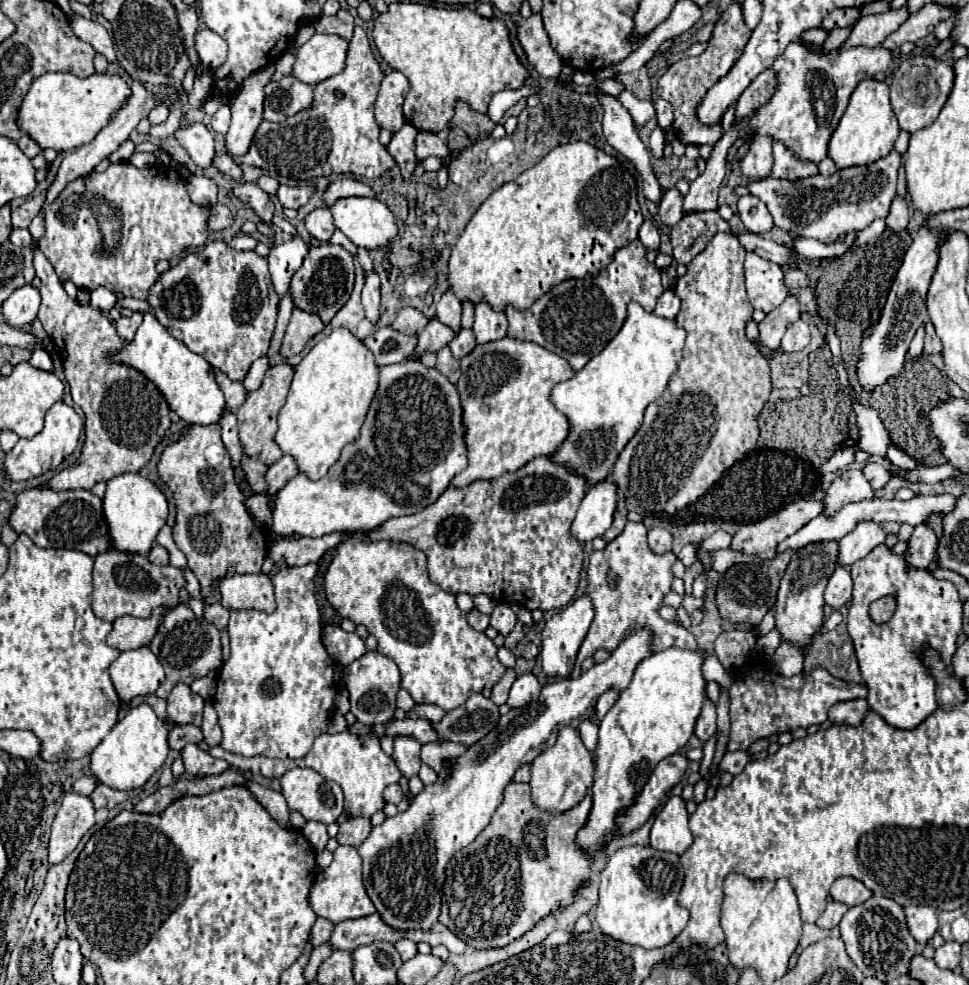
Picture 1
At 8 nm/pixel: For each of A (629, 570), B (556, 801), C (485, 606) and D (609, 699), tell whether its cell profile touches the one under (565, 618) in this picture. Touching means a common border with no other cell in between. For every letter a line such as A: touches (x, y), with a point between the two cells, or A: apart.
A: touches (587, 631)
B: apart
C: apart
D: apart

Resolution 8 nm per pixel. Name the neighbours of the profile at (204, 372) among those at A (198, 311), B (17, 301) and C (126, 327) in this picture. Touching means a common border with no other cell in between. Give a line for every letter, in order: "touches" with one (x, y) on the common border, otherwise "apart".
A: touches (181, 341)
B: apart
C: touches (137, 329)

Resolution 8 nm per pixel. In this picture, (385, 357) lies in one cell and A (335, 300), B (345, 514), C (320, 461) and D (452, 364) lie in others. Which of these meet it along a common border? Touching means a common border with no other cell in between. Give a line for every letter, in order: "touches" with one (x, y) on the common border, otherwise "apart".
A: apart
B: touches (394, 363)
C: touches (371, 351)
D: apart

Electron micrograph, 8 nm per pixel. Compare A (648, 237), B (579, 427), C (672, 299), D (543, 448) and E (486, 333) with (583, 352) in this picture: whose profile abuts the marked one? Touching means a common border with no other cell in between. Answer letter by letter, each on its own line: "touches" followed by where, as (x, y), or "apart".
A: touches (643, 244)
B: touches (618, 331)
C: touches (657, 299)
D: touches (545, 348)
E: touches (507, 322)

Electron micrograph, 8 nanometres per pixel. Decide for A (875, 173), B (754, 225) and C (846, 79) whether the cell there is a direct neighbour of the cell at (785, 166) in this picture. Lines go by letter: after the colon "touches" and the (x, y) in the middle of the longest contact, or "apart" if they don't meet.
A: touches (792, 179)
B: apart
C: touches (794, 152)

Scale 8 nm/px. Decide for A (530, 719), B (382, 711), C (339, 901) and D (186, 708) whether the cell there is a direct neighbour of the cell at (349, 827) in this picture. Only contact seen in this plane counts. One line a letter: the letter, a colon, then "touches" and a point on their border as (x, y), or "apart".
A: touches (365, 837)
B: apart
C: touches (348, 845)
D: apart

